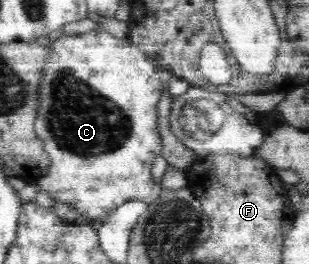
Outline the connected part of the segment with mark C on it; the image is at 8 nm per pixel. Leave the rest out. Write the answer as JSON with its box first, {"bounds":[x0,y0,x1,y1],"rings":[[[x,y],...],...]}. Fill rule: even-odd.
{"bounds":[35,29,165,222],"rings":[[[97,29],[81,35],[62,34],[54,42],[50,42],[51,50],[47,65],[44,66],[42,80],[40,80],[40,94],[44,94],[44,102],[40,102],[40,114],[36,115],[35,133],[44,142],[47,155],[51,158],[50,168],[43,177],[37,180],[39,192],[46,192],[54,201],[74,206],[78,216],[87,218],[89,221],[106,222],[118,206],[124,205],[131,200],[140,200],[147,204],[154,203],[162,193],[161,185],[152,181],[152,164],[156,156],[162,154],[162,137],[157,125],[158,102],[165,96],[164,86],[158,76],[158,65],[148,57],[140,47],[128,39],[118,39],[107,31]]]}

